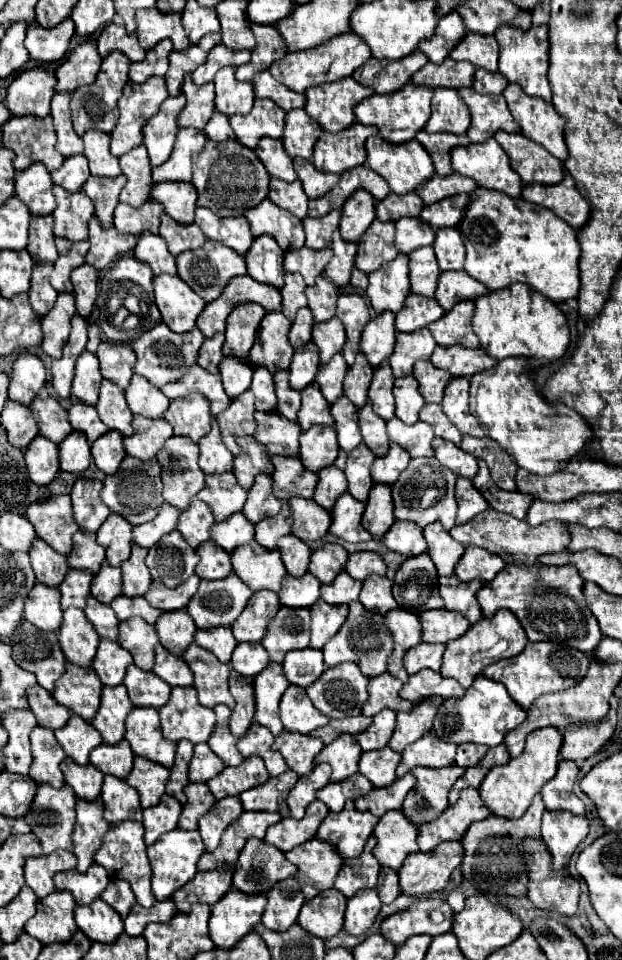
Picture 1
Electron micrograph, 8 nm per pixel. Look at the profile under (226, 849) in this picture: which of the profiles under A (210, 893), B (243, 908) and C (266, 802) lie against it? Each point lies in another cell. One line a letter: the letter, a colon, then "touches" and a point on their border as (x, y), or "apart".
A: touches (216, 868)
B: apart
C: touches (264, 811)

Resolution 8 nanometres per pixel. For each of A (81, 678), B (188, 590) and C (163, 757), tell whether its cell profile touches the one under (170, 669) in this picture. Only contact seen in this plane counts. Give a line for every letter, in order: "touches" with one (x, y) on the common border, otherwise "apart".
A: apart
B: apart
C: apart

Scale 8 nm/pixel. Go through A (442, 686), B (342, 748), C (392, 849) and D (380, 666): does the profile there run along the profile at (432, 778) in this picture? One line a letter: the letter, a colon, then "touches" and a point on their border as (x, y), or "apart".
A: apart
B: apart
C: touches (408, 818)
D: apart

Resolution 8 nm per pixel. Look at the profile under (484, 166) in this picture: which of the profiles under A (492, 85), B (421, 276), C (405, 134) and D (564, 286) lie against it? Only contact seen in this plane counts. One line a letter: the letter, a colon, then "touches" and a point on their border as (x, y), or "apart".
A: apart
B: apart
C: apart
D: touches (498, 191)

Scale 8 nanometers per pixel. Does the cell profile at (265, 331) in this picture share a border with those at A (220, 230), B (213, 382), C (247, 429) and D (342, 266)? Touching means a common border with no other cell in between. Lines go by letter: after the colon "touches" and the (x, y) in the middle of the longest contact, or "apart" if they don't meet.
A: apart
B: apart
C: apart
D: apart

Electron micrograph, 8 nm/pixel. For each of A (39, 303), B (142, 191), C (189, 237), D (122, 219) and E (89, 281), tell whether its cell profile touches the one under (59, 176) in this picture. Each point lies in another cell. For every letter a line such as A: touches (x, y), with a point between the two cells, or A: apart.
A: apart
B: apart
C: apart
D: apart
E: apart

